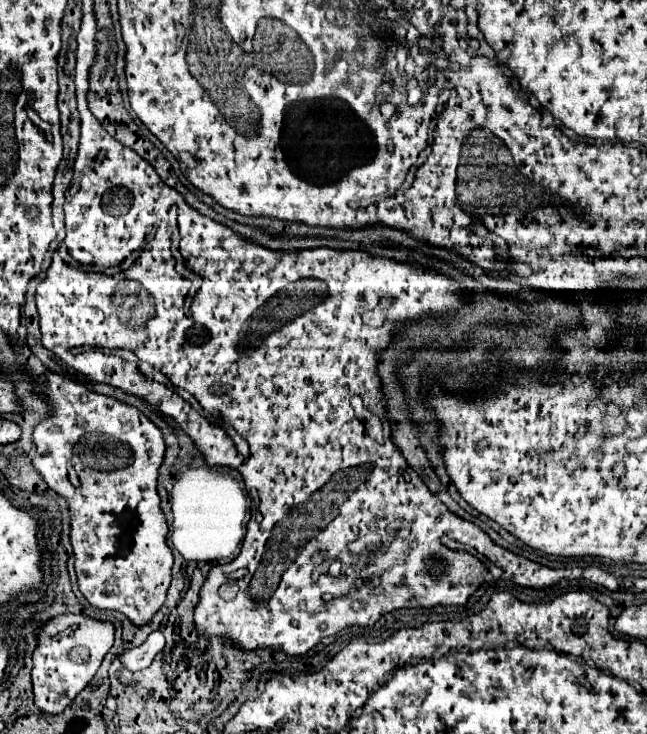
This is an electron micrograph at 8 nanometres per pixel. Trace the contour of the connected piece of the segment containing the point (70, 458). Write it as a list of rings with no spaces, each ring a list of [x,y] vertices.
[[[32,358],[32,374],[42,378],[44,394],[54,406],[54,416],[40,422],[34,430],[36,456],[32,464],[46,480],[46,484],[64,496],[70,504],[70,542],[74,548],[80,592],[92,606],[118,610],[142,626],[160,610],[166,600],[170,568],[174,562],[172,550],[166,544],[168,526],[160,508],[160,494],[156,490],[158,468],[166,452],[164,436],[160,428],[138,408],[92,392],[78,382],[54,374],[46,370],[36,358]]]

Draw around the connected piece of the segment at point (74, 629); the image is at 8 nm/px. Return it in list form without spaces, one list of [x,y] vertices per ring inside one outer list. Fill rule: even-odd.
[[[62,614],[43,623],[36,630],[38,646],[34,652],[34,702],[40,710],[48,714],[62,712],[76,694],[86,688],[100,668],[100,658],[114,644],[114,626],[112,622],[100,622],[83,614]],[[76,686],[76,688],[74,688]]]

